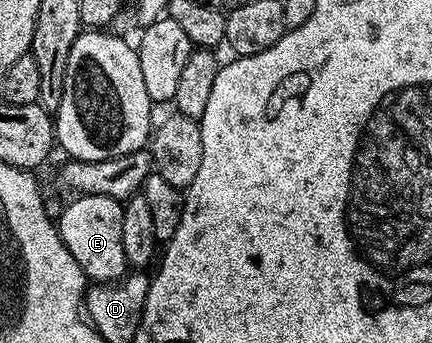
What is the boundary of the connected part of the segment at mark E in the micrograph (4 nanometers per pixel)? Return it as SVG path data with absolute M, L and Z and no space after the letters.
M79 195L71 200L63 209L62 216L56 219L60 237L64 245L68 245L68 253L76 257L76 265L80 265L91 284L118 282L128 271L122 243L122 203L112 197L99 195Z

